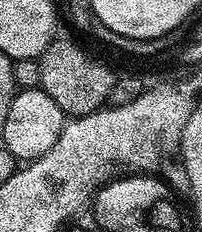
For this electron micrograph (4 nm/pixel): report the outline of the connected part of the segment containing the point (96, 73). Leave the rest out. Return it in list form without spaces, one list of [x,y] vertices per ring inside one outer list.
[[[54,38],[48,49],[42,53],[41,64],[41,86],[40,90],[46,91],[59,105],[59,109],[66,116],[78,117],[91,114],[106,106],[109,94],[113,88],[114,72],[109,72],[105,63],[92,59],[83,48],[69,39]]]

